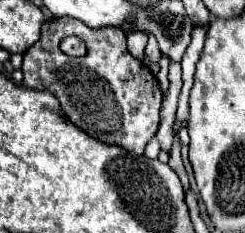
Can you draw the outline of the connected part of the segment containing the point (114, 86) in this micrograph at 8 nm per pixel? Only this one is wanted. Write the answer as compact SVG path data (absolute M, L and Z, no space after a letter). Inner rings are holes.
M74 18L44 22L40 40L24 52L22 72L26 88L52 92L60 102L62 116L104 144L114 144L140 156L158 130L162 102L158 80L128 52L126 34L116 26L90 28ZM66 36L84 40L86 54L82 58L70 58L60 50L60 42Z

